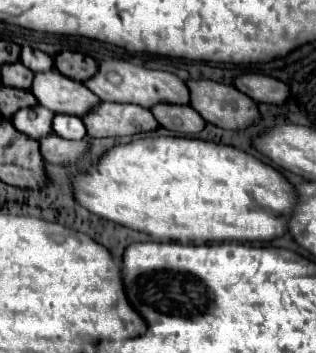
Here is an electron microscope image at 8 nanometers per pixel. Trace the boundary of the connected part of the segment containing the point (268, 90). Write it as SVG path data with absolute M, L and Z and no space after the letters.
M243 74L243 76L237 76L235 78L235 88L245 92L255 102L275 104L275 106L285 104L289 100L289 96L291 96L287 84L283 84L281 80L263 76L263 74Z

